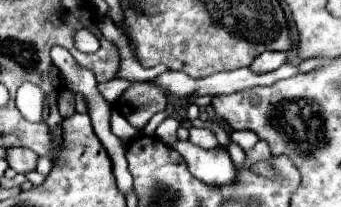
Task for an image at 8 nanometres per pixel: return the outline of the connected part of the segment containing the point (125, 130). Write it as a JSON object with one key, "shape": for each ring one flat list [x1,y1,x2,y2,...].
{"shape":[[112,112,112,120,110,120,110,124,112,124,112,132,122,140,122,142,130,142,134,136,138,136,138,130,134,130,130,124,128,124,128,120,120,114,120,112]]}

